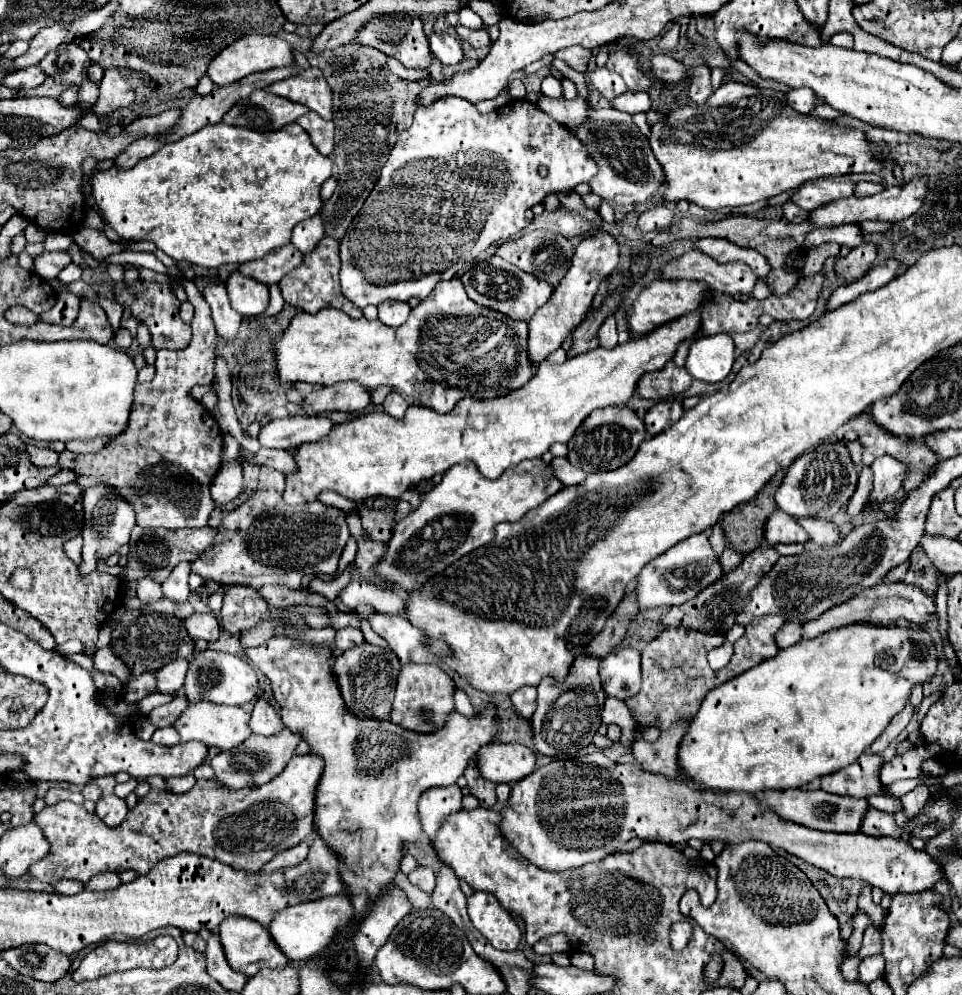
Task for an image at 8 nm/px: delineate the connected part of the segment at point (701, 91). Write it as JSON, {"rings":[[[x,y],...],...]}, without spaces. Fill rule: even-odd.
{"rings":[[[698,65],[688,79],[688,95],[696,105],[702,105],[710,97],[710,67]]]}

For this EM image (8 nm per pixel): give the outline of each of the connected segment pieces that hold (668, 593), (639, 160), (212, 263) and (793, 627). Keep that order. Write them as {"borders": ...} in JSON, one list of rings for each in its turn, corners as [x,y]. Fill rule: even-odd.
{"borders":[[[[706,533],[694,535],[694,539],[686,539],[686,543],[678,543],[678,547],[670,547],[666,555],[652,559],[638,575],[638,605],[640,609],[654,607],[672,607],[690,601],[708,585],[720,581],[724,577],[724,569],[720,567],[718,555],[714,555]]],[[[614,107],[592,109],[586,117],[586,123],[578,127],[568,127],[572,135],[578,135],[580,143],[590,151],[590,157],[598,163],[596,177],[588,183],[590,191],[600,195],[604,201],[616,205],[636,205],[644,203],[664,187],[662,167],[654,159],[646,135],[636,127],[632,115],[622,113]]],[[[216,123],[202,127],[186,139],[164,145],[128,171],[112,167],[94,173],[92,191],[104,219],[122,239],[154,241],[172,259],[186,259],[194,265],[218,269],[226,263],[260,259],[272,249],[288,245],[292,229],[300,221],[320,213],[320,187],[330,175],[330,157],[322,157],[298,123],[290,123],[272,133]]],[[[786,623],[776,635],[776,643],[780,649],[786,649],[798,641],[802,641],[802,625],[798,623]]]]}

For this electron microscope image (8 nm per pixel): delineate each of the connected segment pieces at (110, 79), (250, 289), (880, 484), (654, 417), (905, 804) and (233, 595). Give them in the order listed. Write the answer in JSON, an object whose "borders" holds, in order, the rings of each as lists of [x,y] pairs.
{"borders":[[[[108,69],[100,83],[100,97],[94,107],[98,117],[110,117],[114,111],[130,107],[134,101],[134,91],[122,81],[118,69]]],[[[234,271],[230,275],[226,289],[228,289],[232,307],[244,317],[260,315],[268,307],[268,301],[270,301],[268,287],[256,279],[248,279],[248,277],[240,275],[238,271]]],[[[890,455],[878,457],[872,465],[872,491],[870,491],[870,503],[884,503],[888,497],[892,497],[902,487],[902,479],[906,477],[906,465],[896,461]]],[[[666,399],[658,401],[644,417],[646,429],[650,435],[658,435],[660,431],[668,429],[672,423],[676,423],[684,413],[684,405],[680,399]]],[[[920,785],[920,787],[916,787],[914,791],[906,793],[906,795],[900,799],[900,801],[902,801],[902,809],[894,813],[896,827],[902,829],[910,819],[914,819],[916,815],[920,815],[922,809],[926,807],[928,799],[930,799],[930,793],[928,793],[928,787],[924,787],[924,785]]],[[[230,585],[224,593],[222,605],[222,623],[234,633],[240,629],[256,627],[262,621],[262,613],[268,609],[268,603],[262,599],[258,589]]]]}

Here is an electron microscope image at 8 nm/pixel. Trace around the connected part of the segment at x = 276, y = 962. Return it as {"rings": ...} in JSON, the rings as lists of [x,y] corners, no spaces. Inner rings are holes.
{"rings":[[[230,915],[230,919],[222,921],[218,935],[222,941],[224,953],[228,957],[228,963],[250,977],[266,967],[270,969],[286,967],[286,957],[282,955],[282,951],[278,951],[278,947],[274,947],[274,939],[270,939],[270,931],[266,931],[266,927],[262,927],[260,923],[254,923],[252,919],[242,919],[242,915]]]}

